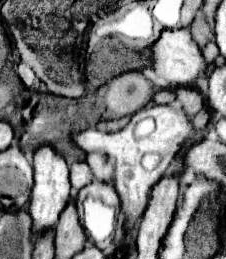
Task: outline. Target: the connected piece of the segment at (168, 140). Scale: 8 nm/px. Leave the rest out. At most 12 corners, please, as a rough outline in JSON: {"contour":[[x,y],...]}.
{"contour":[[169,104],[115,132],[87,128],[75,146],[115,160],[125,230],[195,128]]}

